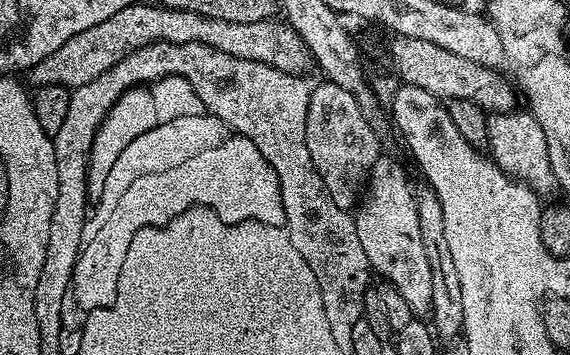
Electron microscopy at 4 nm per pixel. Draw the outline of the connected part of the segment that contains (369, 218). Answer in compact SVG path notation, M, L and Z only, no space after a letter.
M382 154L374 162L354 219L358 242L362 242L362 250L366 250L369 269L375 275L377 272L383 283L392 285L398 294L402 294L402 298L406 298L413 314L427 313L432 306L432 279L426 246L422 246L418 226L414 187L408 181L407 170L394 157Z

